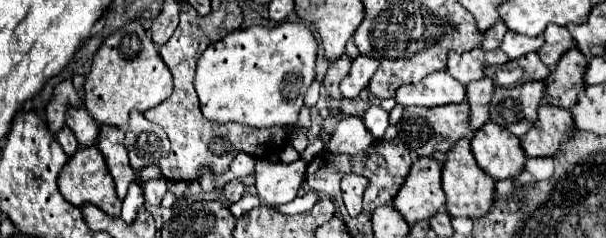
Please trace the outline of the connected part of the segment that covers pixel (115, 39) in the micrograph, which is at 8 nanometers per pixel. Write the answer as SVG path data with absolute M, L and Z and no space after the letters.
M127 23L105 39L93 57L91 73L85 81L85 109L99 125L113 125L123 129L129 119L129 111L147 111L169 97L173 89L171 71L161 59L157 45L147 37L143 27Z

